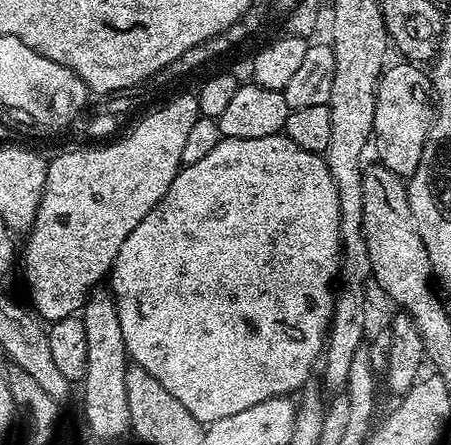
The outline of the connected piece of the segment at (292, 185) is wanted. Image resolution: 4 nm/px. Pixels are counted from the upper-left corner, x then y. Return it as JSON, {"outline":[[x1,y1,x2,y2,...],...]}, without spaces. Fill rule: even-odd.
{"outline":[[282,133,269,135,268,137,248,137,247,139,222,137,219,138,216,149,212,149,212,153,208,153,208,157,203,157,201,161,196,161,195,163,185,164,179,170,178,175,168,189,168,193,164,193,164,197,150,210,148,217,144,217,140,221,140,225,136,225,136,229,132,229,132,233,128,233,128,241,124,241,124,245,120,245,120,249,116,253,116,261,110,269,108,290,114,296,116,313,120,317,120,329,124,332,126,354,130,356,137,366,144,368,148,373,152,373,152,377,156,377,156,381,160,381,160,385,164,385,168,389,168,393,172,393,172,397,176,397,176,401,180,401,180,405,184,405,184,409,188,409,188,413,192,413,192,417,196,417,196,421,200,421,203,425,209,425,220,421,224,417,232,417,232,413,241,413,243,409,252,409,252,405,260,405,260,401,293,396,295,393,301,392,302,388,306,386,311,378,310,370,313,369,314,362,316,362,316,367,326,346,326,337,330,329,330,318,334,316,334,291,332,288,339,278,341,262,340,203,336,193,336,181,332,181,332,173,328,169,325,158,322,155,312,153,308,149,300,149,300,145,296,145]]}

